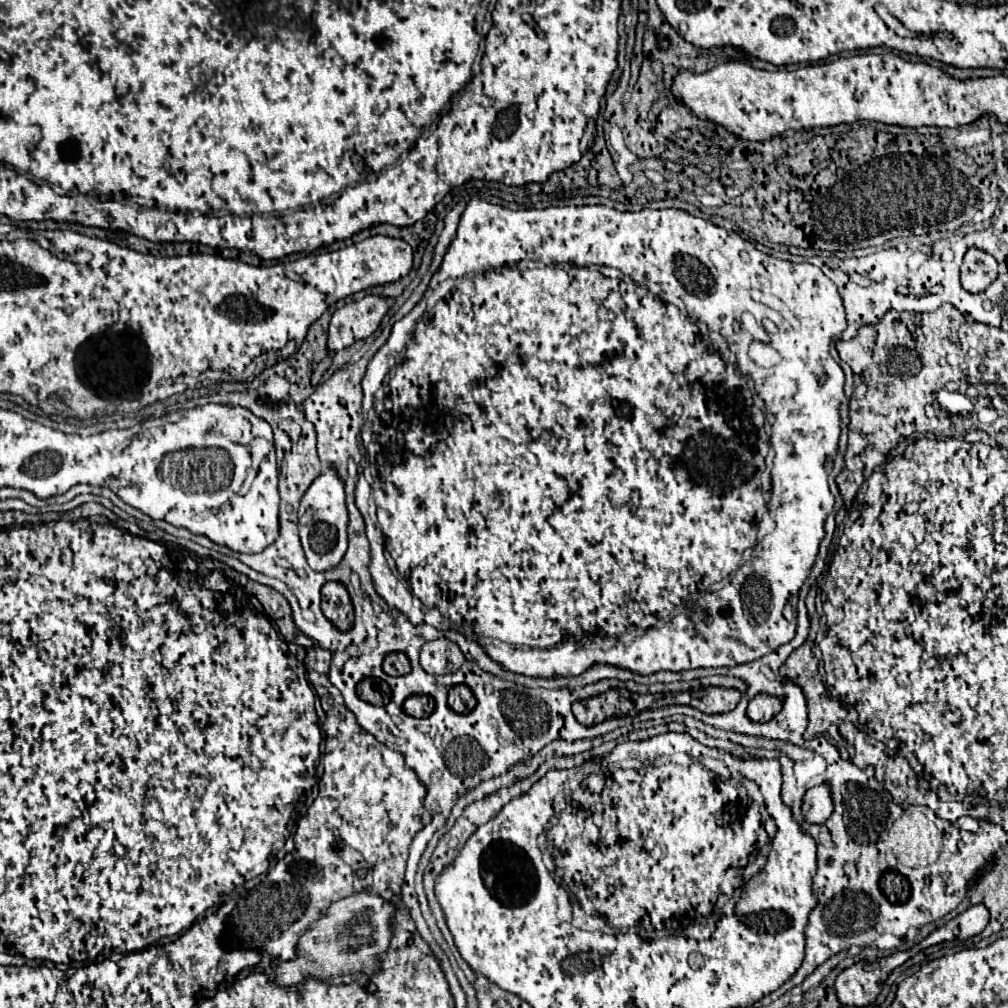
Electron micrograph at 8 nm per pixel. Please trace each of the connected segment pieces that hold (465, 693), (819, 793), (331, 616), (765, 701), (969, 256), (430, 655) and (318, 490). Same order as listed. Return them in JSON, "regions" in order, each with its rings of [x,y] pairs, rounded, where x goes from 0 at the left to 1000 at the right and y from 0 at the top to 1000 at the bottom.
{"regions":[[[[455,679],[455,681],[449,681],[445,685],[445,700],[453,708],[463,708],[473,700],[473,694],[471,694],[469,687],[461,679]]],[[[820,778],[803,782],[799,786],[795,806],[799,810],[799,815],[805,815],[805,817],[818,817],[820,815],[820,812],[826,806],[826,796],[824,796],[824,788],[820,784]]],[[[324,577],[318,583],[318,605],[322,613],[338,627],[350,623],[350,599],[340,579]]],[[[751,688],[741,700],[741,710],[747,716],[763,716],[775,704],[775,698],[777,698],[775,692]]],[[[961,246],[953,262],[953,284],[963,290],[975,290],[989,276],[989,260],[983,252]]],[[[447,635],[422,637],[418,643],[418,661],[424,669],[449,669],[461,657],[459,647]]],[[[330,464],[318,468],[299,494],[297,532],[305,558],[313,567],[326,567],[334,563],[336,558],[340,556],[344,546],[344,504],[342,504],[340,478],[336,476]]]]}

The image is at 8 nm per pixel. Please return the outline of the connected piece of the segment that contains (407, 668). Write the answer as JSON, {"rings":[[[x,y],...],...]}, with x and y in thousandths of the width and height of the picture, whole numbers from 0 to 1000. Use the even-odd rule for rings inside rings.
{"rings":[[[390,647],[382,653],[380,657],[380,667],[386,669],[386,671],[402,671],[408,667],[408,659],[406,659],[406,653],[398,647]]]}

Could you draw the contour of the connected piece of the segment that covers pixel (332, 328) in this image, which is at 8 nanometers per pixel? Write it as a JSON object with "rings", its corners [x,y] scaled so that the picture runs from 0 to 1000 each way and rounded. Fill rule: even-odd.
{"rings":[[[362,294],[360,298],[342,302],[330,312],[324,331],[324,345],[334,349],[354,337],[366,335],[376,325],[384,306],[382,296],[378,294]]]}

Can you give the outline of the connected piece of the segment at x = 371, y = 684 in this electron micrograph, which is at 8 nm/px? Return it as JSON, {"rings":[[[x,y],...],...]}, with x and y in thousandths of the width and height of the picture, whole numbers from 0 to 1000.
{"rings":[[[364,673],[354,681],[354,688],[358,694],[370,700],[382,700],[388,694],[388,683],[376,673]]]}

